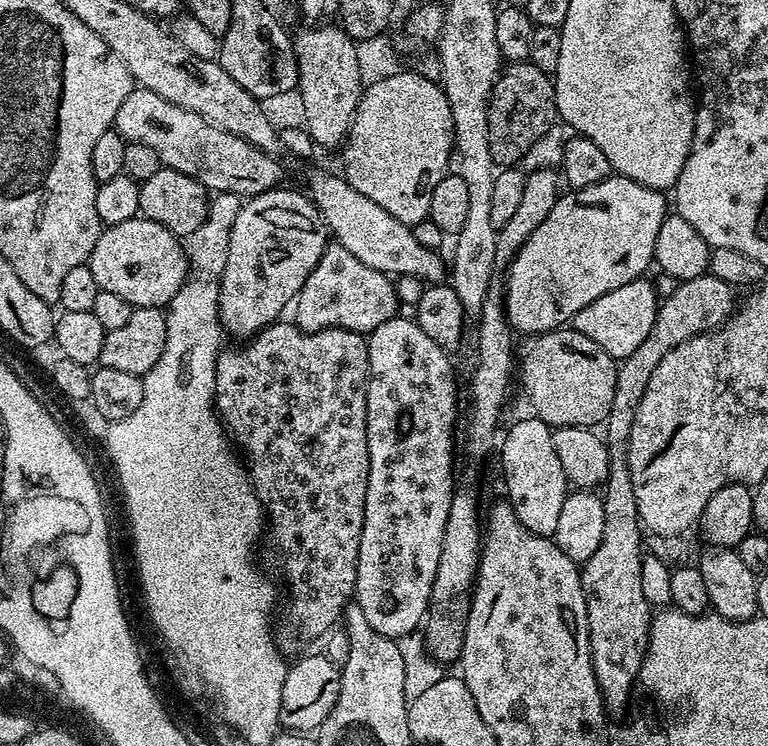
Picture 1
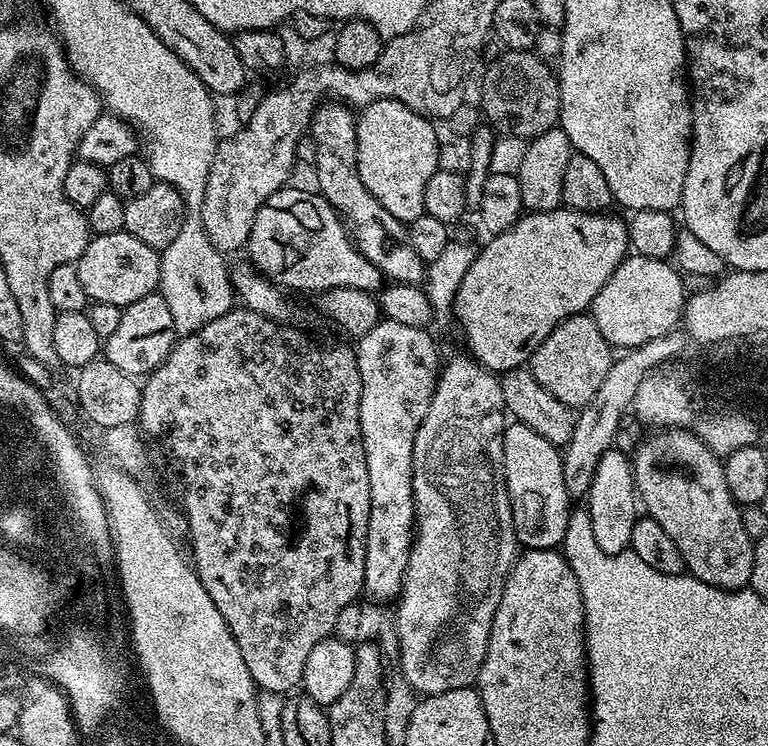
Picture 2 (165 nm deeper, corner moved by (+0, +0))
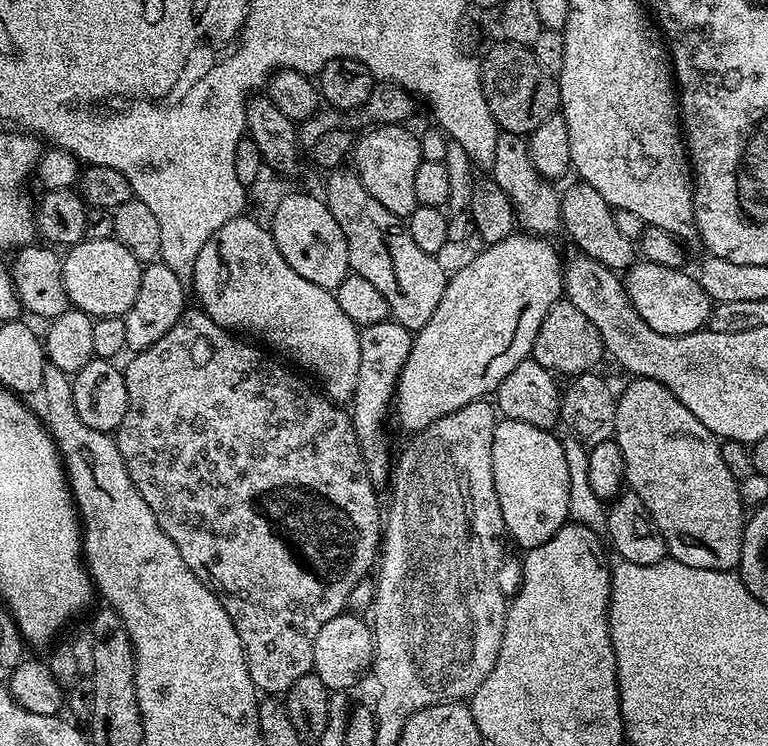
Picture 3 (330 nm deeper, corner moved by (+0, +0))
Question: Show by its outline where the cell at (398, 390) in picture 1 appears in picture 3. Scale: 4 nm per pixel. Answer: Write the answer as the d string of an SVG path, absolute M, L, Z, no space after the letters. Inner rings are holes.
M385 322L366 326L360 329L360 361L358 362L358 386L354 390L350 401L350 415L352 425L356 431L356 437L360 443L360 453L366 462L366 470L370 474L372 483L377 486L387 485L390 480L390 473L394 468L394 452L388 449L388 436L383 432L384 415L389 415L390 409L394 404L396 395L396 383L400 381L402 366L406 366L406 358L410 354L413 333L407 328L395 322Z

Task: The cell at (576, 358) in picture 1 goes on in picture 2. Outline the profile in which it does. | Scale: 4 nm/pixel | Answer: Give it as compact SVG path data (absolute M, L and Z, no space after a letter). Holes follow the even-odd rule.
M581 314L579 316L568 316L534 350L530 361L530 367L534 378L558 398L566 407L573 410L585 408L598 394L598 386L610 374L610 366L614 359L612 345L602 338L602 330L592 321L591 315Z

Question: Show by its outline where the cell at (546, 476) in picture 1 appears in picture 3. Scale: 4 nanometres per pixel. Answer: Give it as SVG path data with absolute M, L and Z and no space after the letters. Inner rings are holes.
M501 419L497 423L494 430L494 442L492 443L492 473L494 474L494 490L498 494L498 506L502 510L502 518L504 519L505 533L510 537L514 543L520 547L520 550L527 550L530 548L537 548L542 546L542 542L550 542L550 538L554 538L557 530L563 524L569 523L570 517L568 515L568 503L570 502L570 470L566 470L566 454L564 453L564 446L561 437L556 437L555 431L547 428L539 428L538 426L530 426L530 422L518 422L517 420Z

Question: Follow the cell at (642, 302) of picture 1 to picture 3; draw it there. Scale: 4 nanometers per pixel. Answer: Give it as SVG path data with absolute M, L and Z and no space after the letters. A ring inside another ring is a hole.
M641 259L627 269L626 275L623 277L624 289L628 291L628 297L634 310L638 310L638 314L642 314L642 322L646 322L646 326L650 326L650 330L667 336L681 336L699 332L707 325L708 316L712 313L714 303L699 284L697 277L692 274L687 276L686 273L687 271L678 268L658 266L658 262L650 262L645 259Z

